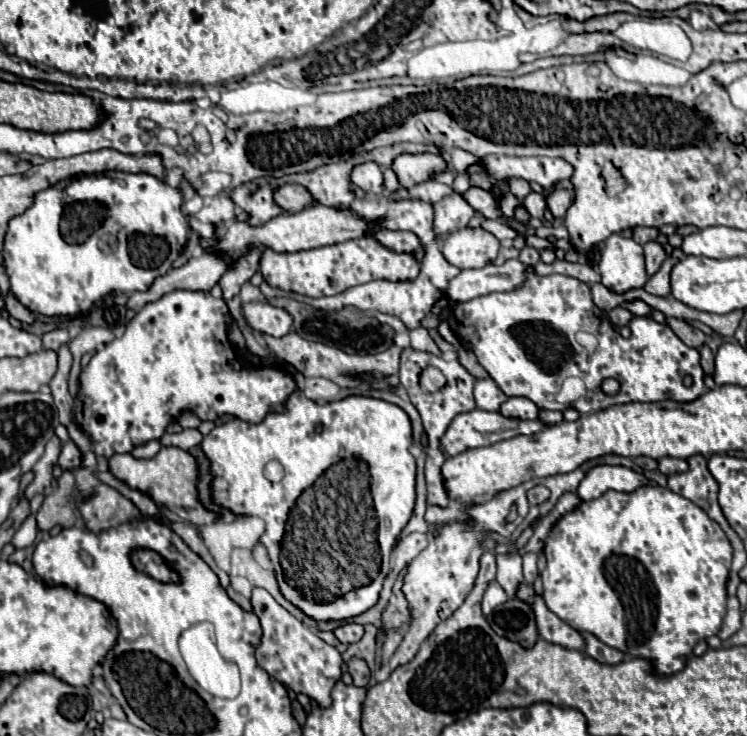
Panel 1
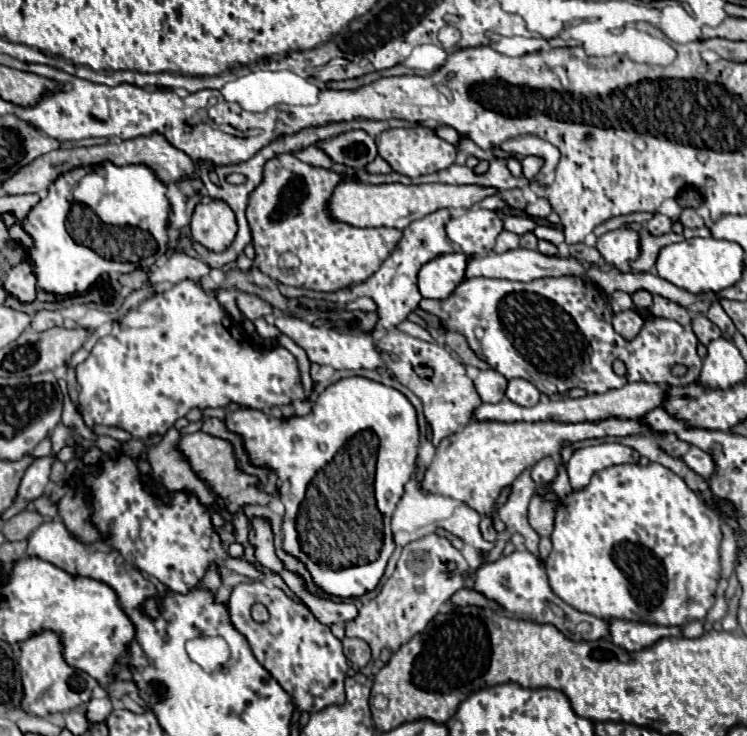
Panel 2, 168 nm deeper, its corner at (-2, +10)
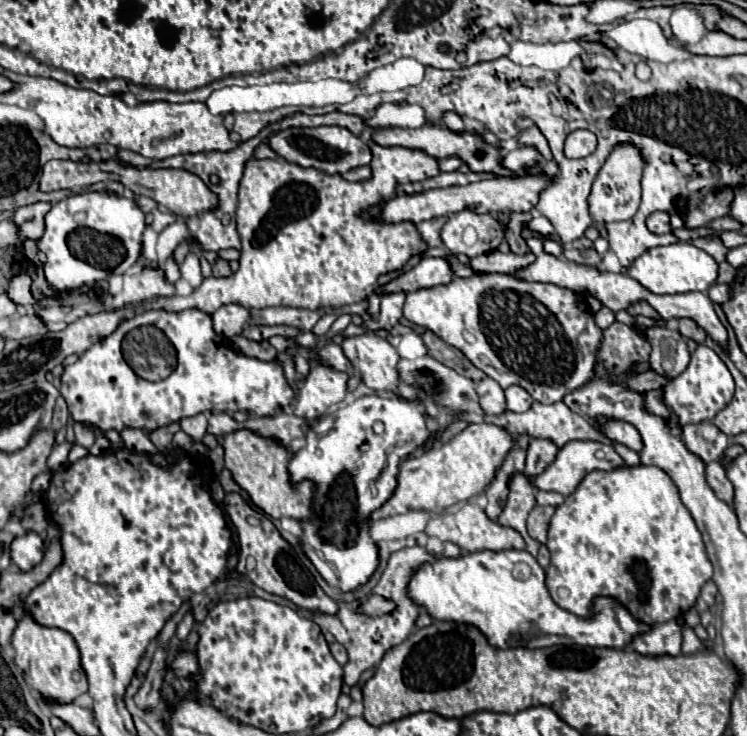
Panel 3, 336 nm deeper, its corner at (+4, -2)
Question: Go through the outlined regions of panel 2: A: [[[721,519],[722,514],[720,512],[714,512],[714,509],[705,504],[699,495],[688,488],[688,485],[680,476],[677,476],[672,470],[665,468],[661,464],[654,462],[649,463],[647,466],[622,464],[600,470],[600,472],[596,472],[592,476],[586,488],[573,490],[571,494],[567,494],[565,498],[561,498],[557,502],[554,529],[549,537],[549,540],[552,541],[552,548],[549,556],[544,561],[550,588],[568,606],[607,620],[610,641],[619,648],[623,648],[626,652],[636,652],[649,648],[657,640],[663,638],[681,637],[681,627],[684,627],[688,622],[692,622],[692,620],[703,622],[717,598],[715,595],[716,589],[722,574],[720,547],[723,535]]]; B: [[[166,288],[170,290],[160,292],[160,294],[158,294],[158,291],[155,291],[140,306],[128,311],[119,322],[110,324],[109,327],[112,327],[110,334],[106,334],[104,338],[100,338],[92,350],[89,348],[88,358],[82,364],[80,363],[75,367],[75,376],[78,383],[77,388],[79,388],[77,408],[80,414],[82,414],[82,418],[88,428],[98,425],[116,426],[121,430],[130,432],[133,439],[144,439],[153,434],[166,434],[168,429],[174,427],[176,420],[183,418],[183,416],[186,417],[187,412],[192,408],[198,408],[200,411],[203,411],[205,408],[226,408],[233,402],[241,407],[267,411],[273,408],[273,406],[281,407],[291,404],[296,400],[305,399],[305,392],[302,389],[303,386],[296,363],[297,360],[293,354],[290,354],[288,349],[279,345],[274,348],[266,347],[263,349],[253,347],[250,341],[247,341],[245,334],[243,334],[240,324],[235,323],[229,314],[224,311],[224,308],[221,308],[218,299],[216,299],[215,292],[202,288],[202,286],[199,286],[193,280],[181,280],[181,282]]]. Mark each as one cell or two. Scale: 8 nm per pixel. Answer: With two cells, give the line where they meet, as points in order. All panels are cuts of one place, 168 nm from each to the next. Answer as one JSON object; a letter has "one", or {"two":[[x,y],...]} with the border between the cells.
{"A":{"two":[[607,620],[616,617],[630,621],[680,627]]},"B":"one"}

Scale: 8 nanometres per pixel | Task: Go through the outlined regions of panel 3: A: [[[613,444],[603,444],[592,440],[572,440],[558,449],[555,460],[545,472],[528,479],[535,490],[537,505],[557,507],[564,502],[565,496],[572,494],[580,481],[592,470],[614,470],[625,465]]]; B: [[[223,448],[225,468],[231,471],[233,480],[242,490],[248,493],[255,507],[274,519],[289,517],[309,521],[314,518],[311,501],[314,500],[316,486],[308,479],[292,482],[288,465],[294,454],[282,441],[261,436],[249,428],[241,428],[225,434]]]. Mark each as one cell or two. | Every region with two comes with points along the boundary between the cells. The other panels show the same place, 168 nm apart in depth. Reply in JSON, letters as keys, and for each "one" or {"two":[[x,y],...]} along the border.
{"A":{"two":[[535,490],[557,491],[564,497]]},"B":"one"}

